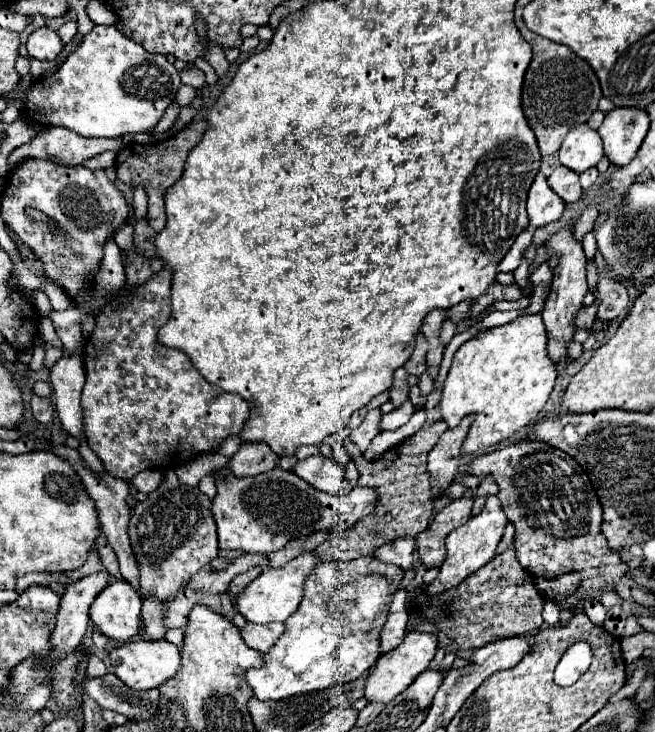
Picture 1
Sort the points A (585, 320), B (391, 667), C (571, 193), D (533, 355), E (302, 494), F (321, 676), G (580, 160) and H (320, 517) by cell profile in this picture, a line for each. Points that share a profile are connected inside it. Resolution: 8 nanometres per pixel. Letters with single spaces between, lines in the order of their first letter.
A
B
C
D
E H
F
G

